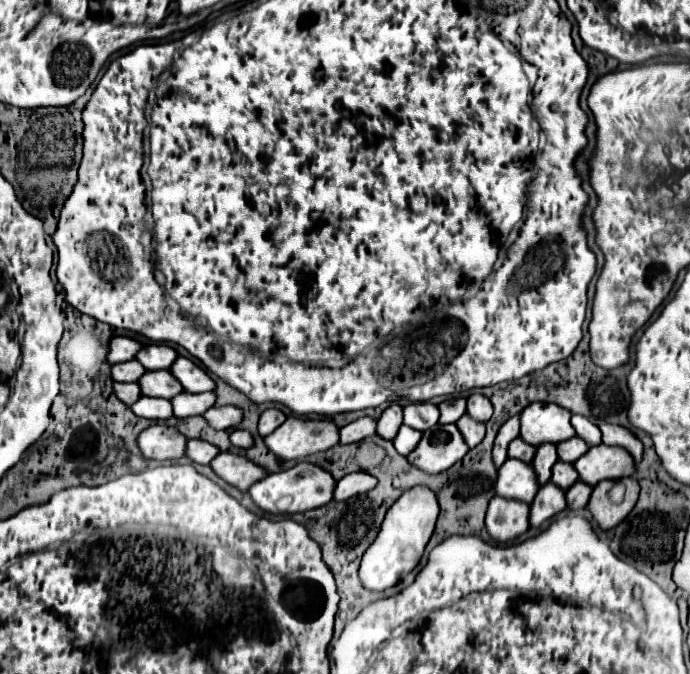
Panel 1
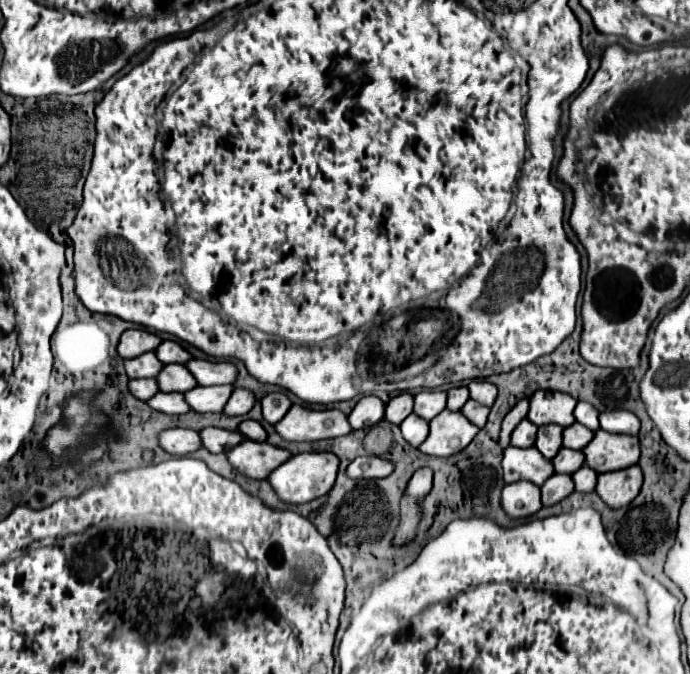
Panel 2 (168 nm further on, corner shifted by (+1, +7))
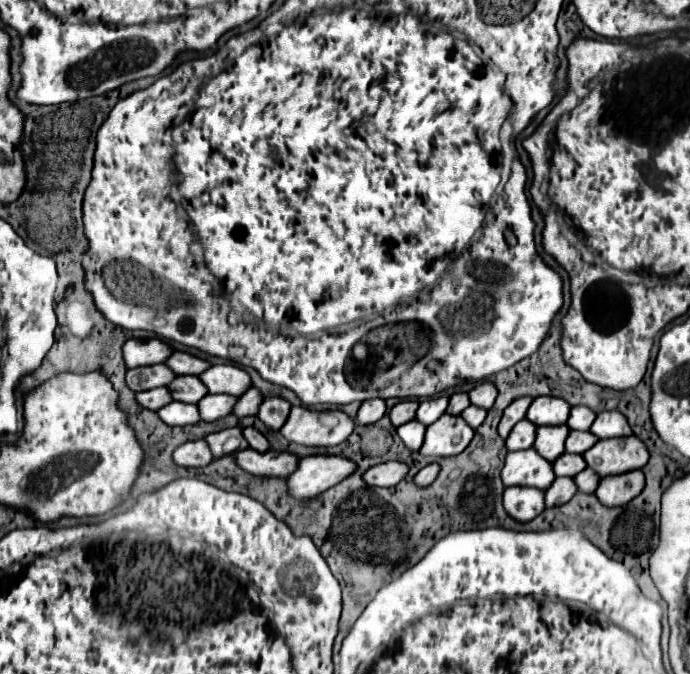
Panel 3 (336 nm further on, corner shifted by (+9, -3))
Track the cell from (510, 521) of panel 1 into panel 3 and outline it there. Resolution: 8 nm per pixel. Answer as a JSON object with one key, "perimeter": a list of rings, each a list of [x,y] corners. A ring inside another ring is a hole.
{"perimeter":[[[507,488],[503,494],[503,506],[505,512],[517,520],[517,522],[529,522],[533,518],[537,518],[543,510],[543,490],[537,488]]]}

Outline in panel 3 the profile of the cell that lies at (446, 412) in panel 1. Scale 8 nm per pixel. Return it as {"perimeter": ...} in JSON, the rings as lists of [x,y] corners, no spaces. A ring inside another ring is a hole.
{"perimeter":[[[457,392],[457,394],[453,394],[453,396],[449,398],[447,412],[449,412],[451,416],[459,416],[459,414],[469,406],[469,404],[471,404],[471,402],[469,402],[467,394],[465,394],[465,392]]]}

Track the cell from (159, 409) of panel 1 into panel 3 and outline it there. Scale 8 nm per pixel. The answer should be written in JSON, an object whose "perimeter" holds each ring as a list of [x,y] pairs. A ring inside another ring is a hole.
{"perimeter":[[[169,402],[163,408],[159,408],[157,414],[169,426],[185,426],[185,424],[195,424],[201,420],[197,406],[185,404],[185,402]]]}

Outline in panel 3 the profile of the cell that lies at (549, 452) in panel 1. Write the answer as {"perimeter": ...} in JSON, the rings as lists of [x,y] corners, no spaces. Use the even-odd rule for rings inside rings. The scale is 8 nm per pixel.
{"perimeter":[[[563,424],[559,428],[537,428],[537,438],[533,448],[539,452],[541,458],[553,462],[559,454],[563,454],[563,444],[569,434],[569,428]]]}

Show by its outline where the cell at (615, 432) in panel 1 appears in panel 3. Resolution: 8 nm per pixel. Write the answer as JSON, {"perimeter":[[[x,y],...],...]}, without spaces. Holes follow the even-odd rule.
{"perimeter":[[[601,412],[593,426],[591,426],[591,432],[597,436],[597,438],[623,438],[623,436],[631,436],[631,428],[627,424],[627,418],[621,414],[621,412]]]}

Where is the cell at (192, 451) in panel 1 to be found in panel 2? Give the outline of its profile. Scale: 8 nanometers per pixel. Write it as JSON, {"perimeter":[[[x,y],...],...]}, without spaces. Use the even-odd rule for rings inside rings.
{"perimeter":[[[205,428],[205,430],[201,430],[201,440],[209,452],[219,454],[219,452],[227,452],[233,446],[237,446],[239,442],[243,442],[245,436],[239,430],[233,432],[233,430],[225,430],[225,428]]]}

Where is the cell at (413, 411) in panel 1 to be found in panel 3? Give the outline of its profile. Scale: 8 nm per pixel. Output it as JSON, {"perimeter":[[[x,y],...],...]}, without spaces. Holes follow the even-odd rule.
{"perimeter":[[[439,396],[439,398],[429,398],[429,400],[423,400],[417,408],[417,420],[425,426],[433,424],[441,414],[445,414],[445,408],[447,408],[447,402],[449,398],[447,396]]]}

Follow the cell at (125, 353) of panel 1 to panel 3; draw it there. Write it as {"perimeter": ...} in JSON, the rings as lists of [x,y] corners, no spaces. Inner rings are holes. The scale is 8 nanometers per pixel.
{"perimeter":[[[149,338],[149,340],[127,340],[123,344],[123,358],[127,368],[137,368],[137,366],[151,366],[167,360],[167,356],[173,350],[159,338]]]}

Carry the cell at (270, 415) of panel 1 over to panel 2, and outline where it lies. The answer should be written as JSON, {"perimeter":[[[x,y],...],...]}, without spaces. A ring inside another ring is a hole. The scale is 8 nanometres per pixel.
{"perimeter":[[[273,392],[261,400],[261,406],[263,406],[263,418],[269,424],[277,424],[291,408],[291,400],[283,392]]]}

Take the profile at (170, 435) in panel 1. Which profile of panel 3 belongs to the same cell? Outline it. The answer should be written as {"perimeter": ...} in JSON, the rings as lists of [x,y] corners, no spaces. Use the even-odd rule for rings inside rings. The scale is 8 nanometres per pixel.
{"perimeter":[[[195,440],[195,442],[185,442],[179,448],[175,448],[173,460],[179,466],[199,468],[199,466],[207,466],[213,460],[213,456],[211,456],[211,450],[207,448],[207,444],[203,440]]]}

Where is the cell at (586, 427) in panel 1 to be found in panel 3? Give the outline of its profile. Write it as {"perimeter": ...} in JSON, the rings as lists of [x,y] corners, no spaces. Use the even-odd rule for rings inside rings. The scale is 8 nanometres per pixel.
{"perimeter":[[[575,406],[575,408],[571,408],[571,416],[567,420],[567,426],[571,430],[585,430],[587,432],[591,428],[593,420],[595,420],[595,412],[593,410],[583,408],[583,406]]]}

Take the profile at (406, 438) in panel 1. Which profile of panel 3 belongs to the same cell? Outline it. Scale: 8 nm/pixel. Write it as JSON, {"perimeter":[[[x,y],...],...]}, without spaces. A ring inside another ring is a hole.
{"perimeter":[[[411,420],[403,426],[397,428],[397,434],[399,438],[403,440],[403,444],[411,450],[411,452],[417,452],[423,444],[423,436],[425,436],[425,424],[419,424],[419,420]]]}

